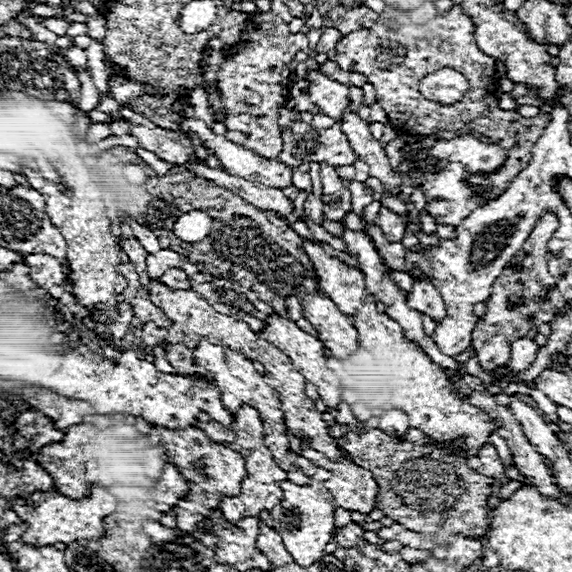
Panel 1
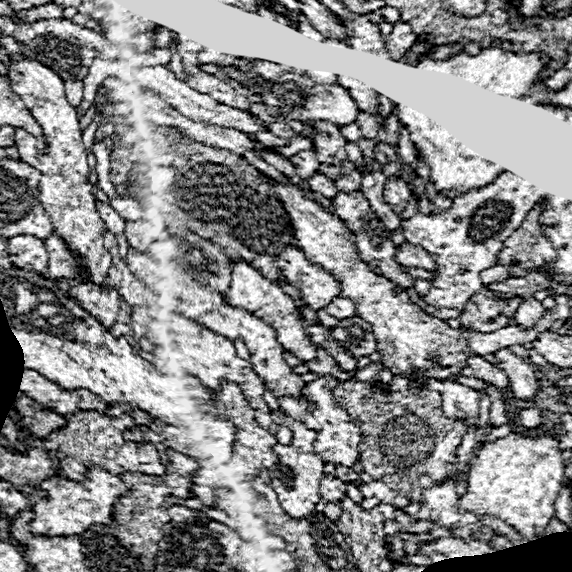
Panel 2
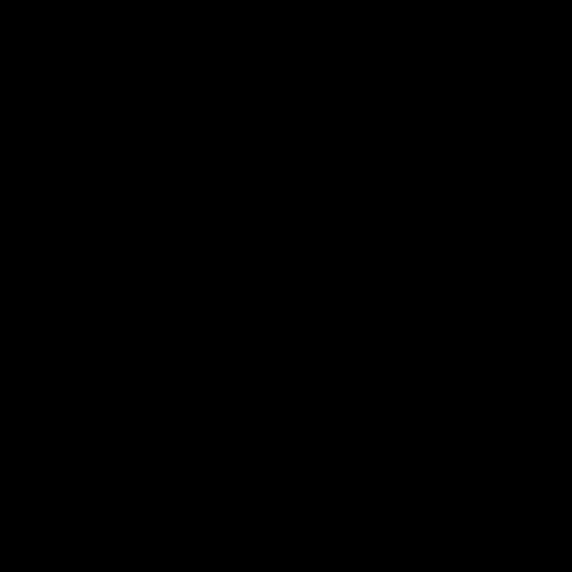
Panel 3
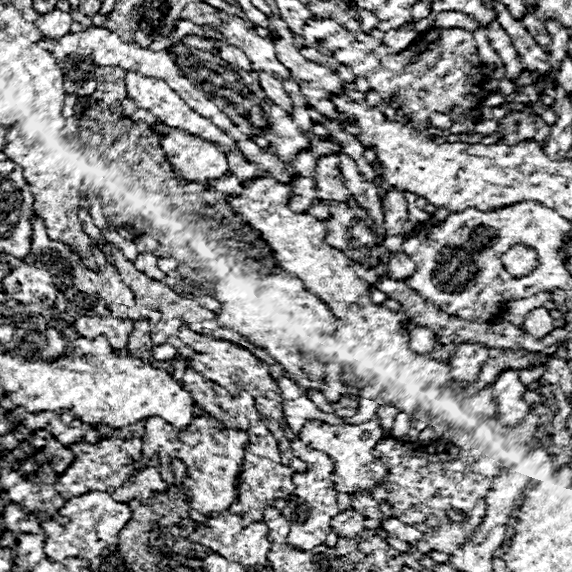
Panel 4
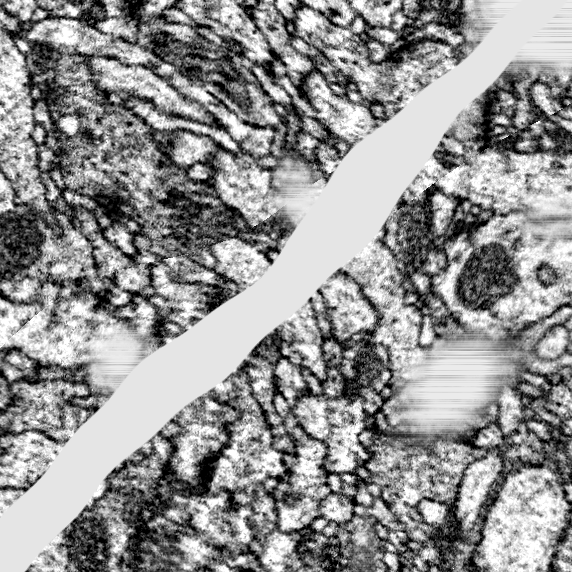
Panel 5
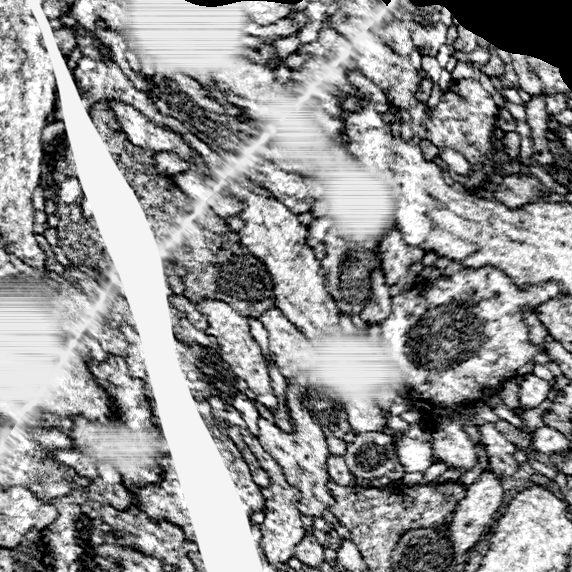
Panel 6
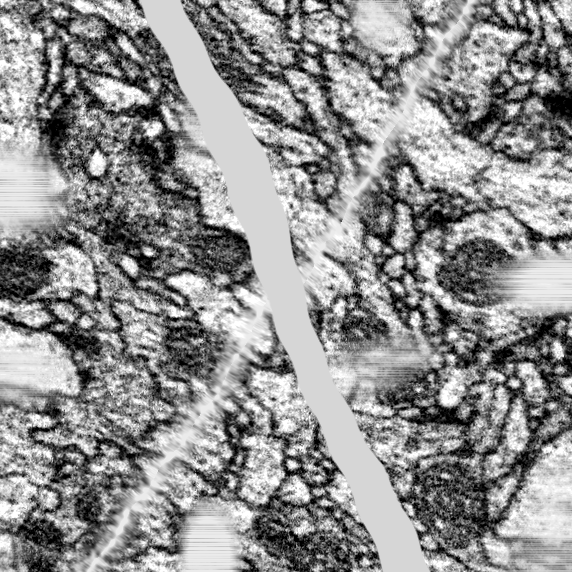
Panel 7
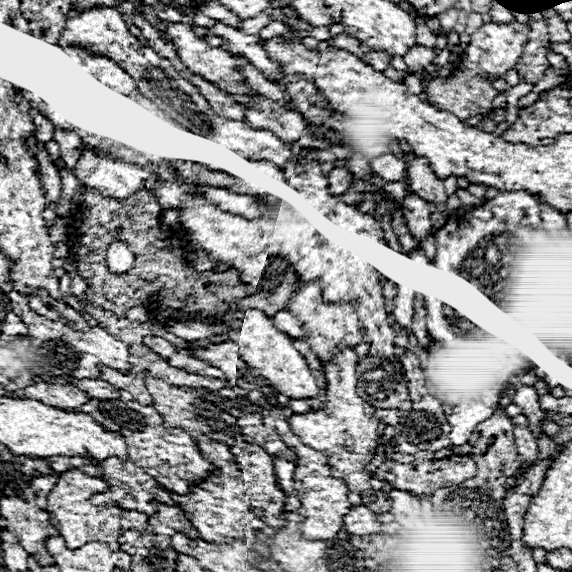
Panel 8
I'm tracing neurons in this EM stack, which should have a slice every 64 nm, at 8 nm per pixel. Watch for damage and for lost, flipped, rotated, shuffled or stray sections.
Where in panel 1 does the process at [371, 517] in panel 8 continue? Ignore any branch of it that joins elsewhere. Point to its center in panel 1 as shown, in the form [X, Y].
[352, 536]

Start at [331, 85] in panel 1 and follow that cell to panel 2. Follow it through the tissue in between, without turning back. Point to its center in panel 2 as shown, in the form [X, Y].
[324, 20]

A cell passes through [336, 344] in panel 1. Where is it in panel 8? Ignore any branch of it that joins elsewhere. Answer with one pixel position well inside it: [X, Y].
[326, 328]

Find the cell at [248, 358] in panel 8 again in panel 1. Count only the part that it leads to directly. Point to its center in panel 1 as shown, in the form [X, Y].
[307, 353]

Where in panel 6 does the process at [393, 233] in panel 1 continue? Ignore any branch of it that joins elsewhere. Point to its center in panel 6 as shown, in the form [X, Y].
[399, 262]

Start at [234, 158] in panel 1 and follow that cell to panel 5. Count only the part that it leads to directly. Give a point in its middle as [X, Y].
[106, 73]

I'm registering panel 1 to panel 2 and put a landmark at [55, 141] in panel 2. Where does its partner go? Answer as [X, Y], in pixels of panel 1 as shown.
[56, 164]

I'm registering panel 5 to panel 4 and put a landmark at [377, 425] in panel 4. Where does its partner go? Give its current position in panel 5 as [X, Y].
[362, 411]

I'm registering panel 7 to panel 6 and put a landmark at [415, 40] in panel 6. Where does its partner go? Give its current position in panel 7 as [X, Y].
[415, 6]

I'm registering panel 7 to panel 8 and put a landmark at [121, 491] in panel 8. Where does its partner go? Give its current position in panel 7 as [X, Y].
[58, 425]

